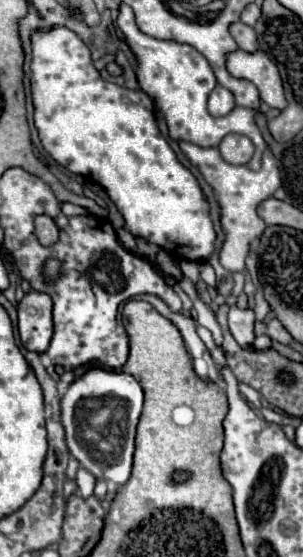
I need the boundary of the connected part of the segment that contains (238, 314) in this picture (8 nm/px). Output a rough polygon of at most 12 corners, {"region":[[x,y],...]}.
{"region":[[228,311],[228,327],[242,349],[254,343],[254,313]]}

